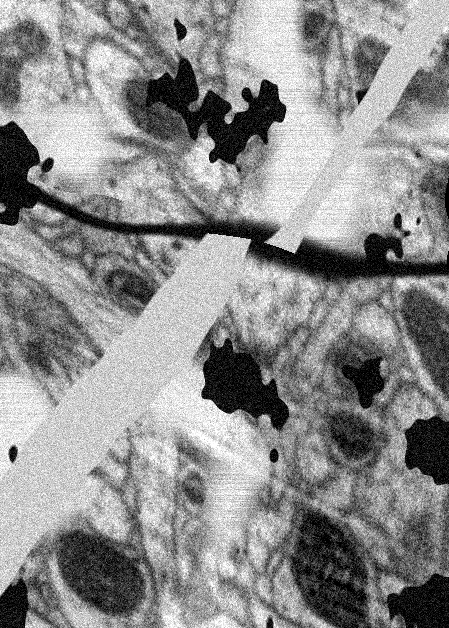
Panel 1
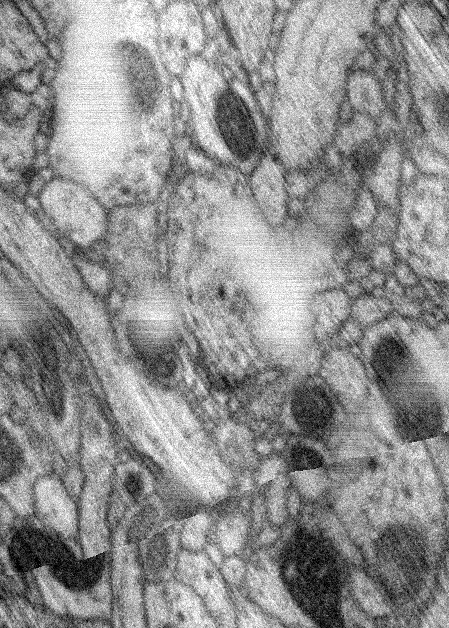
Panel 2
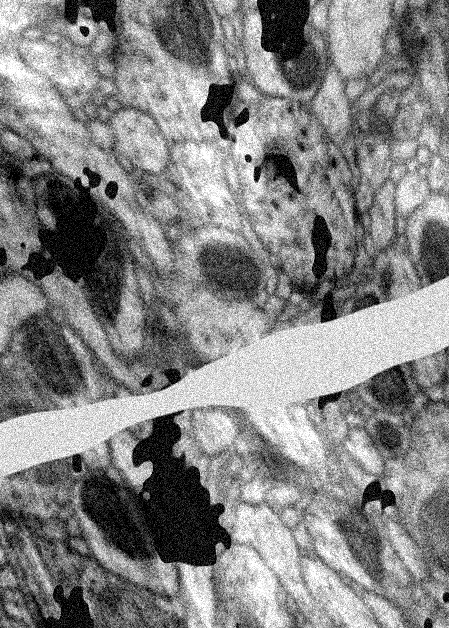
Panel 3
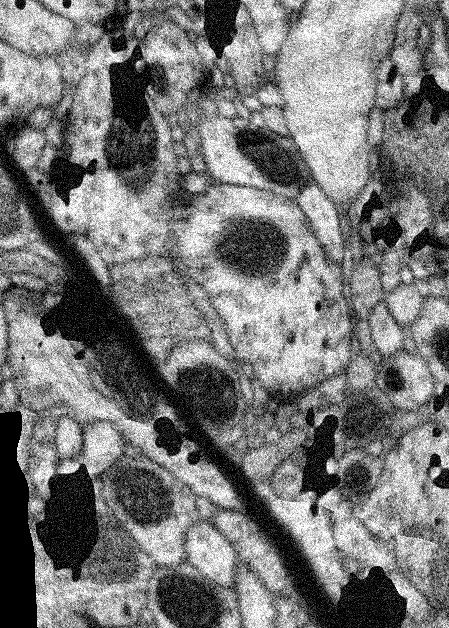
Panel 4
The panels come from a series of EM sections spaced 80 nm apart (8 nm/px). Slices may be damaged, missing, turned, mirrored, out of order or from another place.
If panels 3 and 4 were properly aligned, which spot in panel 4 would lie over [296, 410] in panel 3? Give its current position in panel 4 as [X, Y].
[260, 482]

